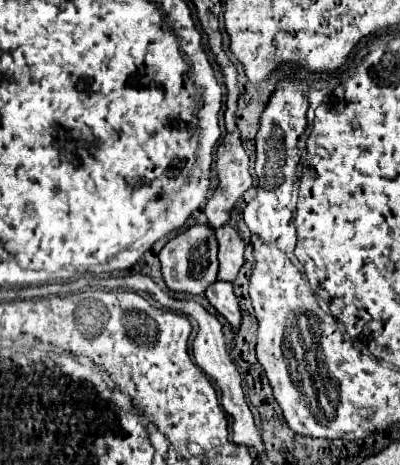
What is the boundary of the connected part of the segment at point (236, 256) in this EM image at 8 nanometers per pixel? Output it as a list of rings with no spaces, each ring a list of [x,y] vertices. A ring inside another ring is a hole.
[[[232,226],[218,228],[216,240],[218,240],[218,262],[220,262],[218,280],[234,282],[240,268],[244,266],[244,242]]]

